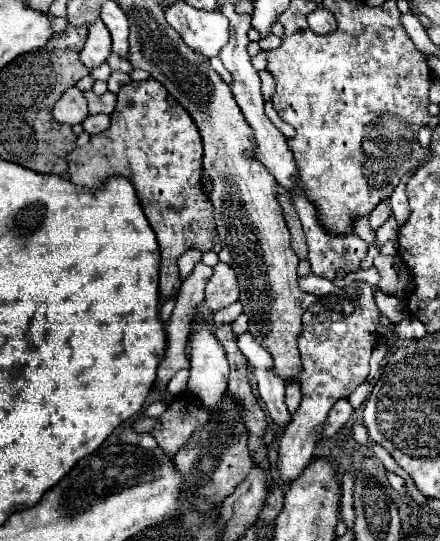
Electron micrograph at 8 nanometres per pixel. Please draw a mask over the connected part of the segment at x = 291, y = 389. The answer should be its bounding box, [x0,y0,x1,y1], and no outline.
[286,380,300,414]

